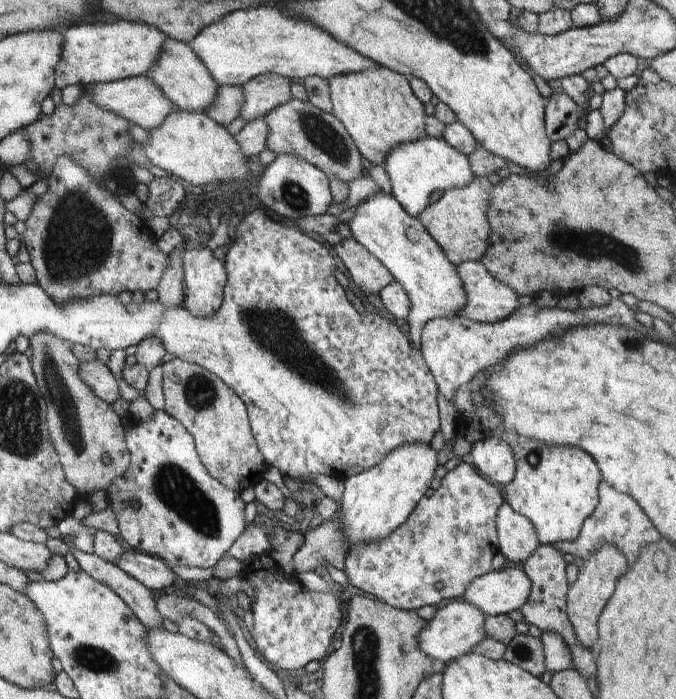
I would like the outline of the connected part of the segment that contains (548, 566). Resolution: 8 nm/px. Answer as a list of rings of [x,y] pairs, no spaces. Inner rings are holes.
[[[540,545],[519,567],[526,573],[531,582],[531,593],[527,601],[519,608],[524,621],[537,626],[542,632],[557,632],[568,645],[574,661],[574,666],[584,678],[596,680],[595,650],[587,649],[574,634],[572,623],[567,615],[567,594],[569,582],[566,576],[563,553],[553,545]]]

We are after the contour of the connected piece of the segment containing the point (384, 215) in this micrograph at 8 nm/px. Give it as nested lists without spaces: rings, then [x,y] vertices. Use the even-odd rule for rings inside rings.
[[[382,190],[375,197],[370,198],[356,207],[356,215],[348,223],[354,238],[370,254],[373,254],[390,271],[390,274],[402,285],[404,292],[410,299],[410,312],[407,316],[409,322],[409,341],[416,350],[421,348],[421,334],[424,325],[435,318],[458,317],[459,311],[467,304],[467,292],[459,277],[457,268],[442,252],[438,243],[430,236],[424,225],[411,217],[395,199],[393,195],[386,195]]]

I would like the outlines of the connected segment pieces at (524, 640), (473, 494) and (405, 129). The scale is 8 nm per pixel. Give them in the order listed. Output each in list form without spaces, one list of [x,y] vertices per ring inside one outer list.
[[[517,634],[506,645],[503,658],[537,677],[547,670],[542,641],[530,634]]]
[[[460,463],[454,470],[448,471],[448,473],[441,478],[440,487],[435,490],[434,494],[430,497],[425,495],[420,499],[420,502],[414,507],[412,514],[406,519],[406,522],[402,523],[397,529],[394,529],[393,533],[390,533],[386,538],[381,538],[375,541],[368,541],[365,545],[358,545],[353,548],[352,553],[348,553],[345,556],[344,572],[350,580],[350,586],[360,588],[361,593],[368,592],[373,594],[374,597],[378,597],[386,604],[393,606],[395,609],[405,611],[417,611],[423,606],[430,605],[436,606],[440,604],[442,600],[454,600],[461,599],[466,592],[469,584],[476,578],[482,575],[488,574],[493,570],[492,558],[499,552],[498,550],[498,537],[497,537],[497,510],[503,503],[500,491],[494,484],[490,484],[484,475],[478,474],[479,470],[471,464]]]
[[[377,64],[376,67],[360,71],[359,73],[329,78],[326,82],[331,92],[333,115],[344,125],[367,165],[383,167],[387,154],[394,147],[428,136],[425,131],[427,114],[424,112],[424,105],[416,98],[404,75]]]

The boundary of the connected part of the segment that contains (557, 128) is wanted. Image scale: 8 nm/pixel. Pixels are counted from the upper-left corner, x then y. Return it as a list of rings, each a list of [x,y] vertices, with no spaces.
[[[564,91],[553,92],[544,101],[546,136],[551,142],[568,138],[578,129],[577,104]]]

